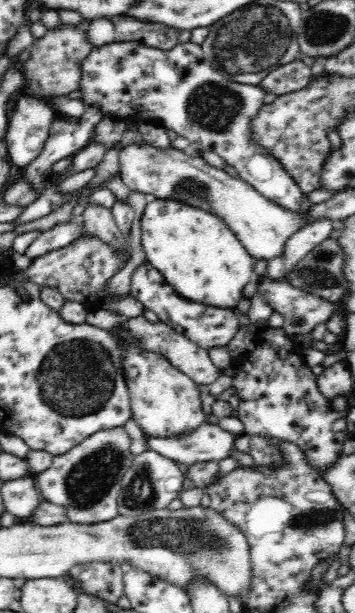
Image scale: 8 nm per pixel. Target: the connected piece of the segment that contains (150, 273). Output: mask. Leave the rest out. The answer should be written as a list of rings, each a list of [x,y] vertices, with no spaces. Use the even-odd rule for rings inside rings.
[[[148,261],[138,267],[132,275],[131,295],[141,301],[147,310],[153,311],[164,324],[171,326],[177,333],[183,334],[202,349],[227,347],[237,331],[237,320],[233,310],[222,307],[209,307],[204,303],[195,303],[181,297]]]

